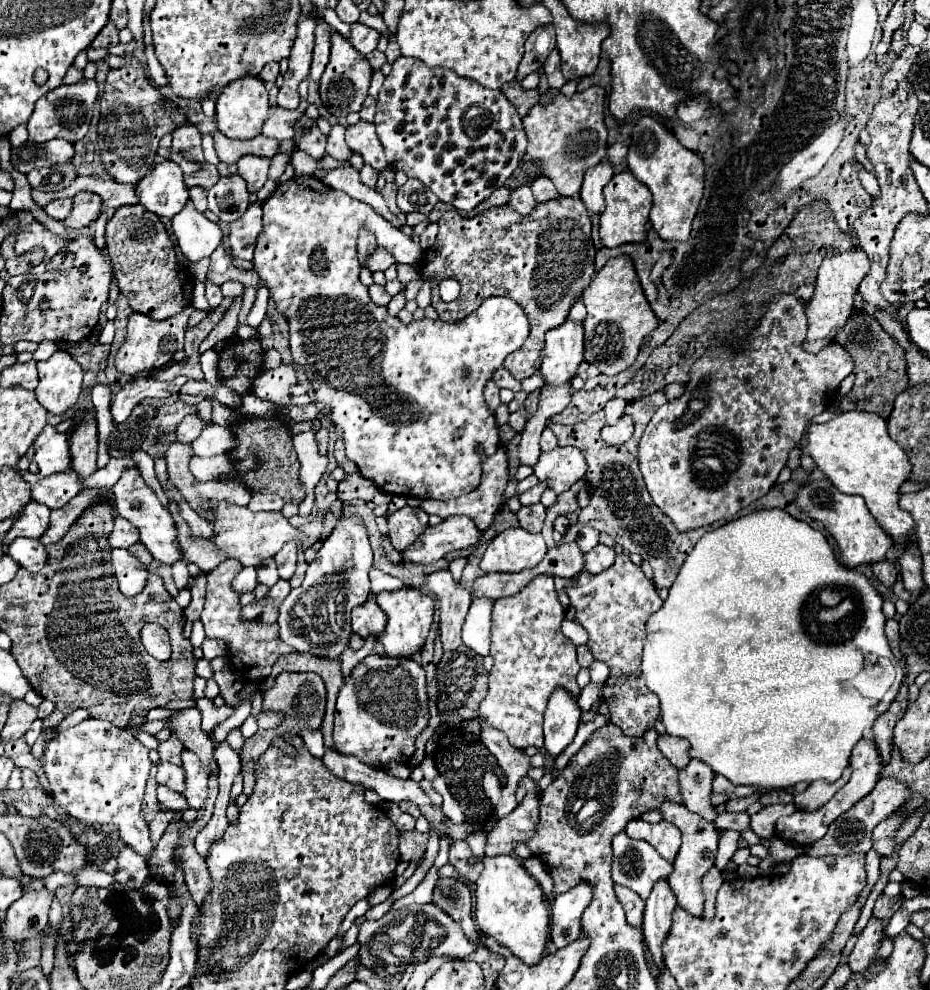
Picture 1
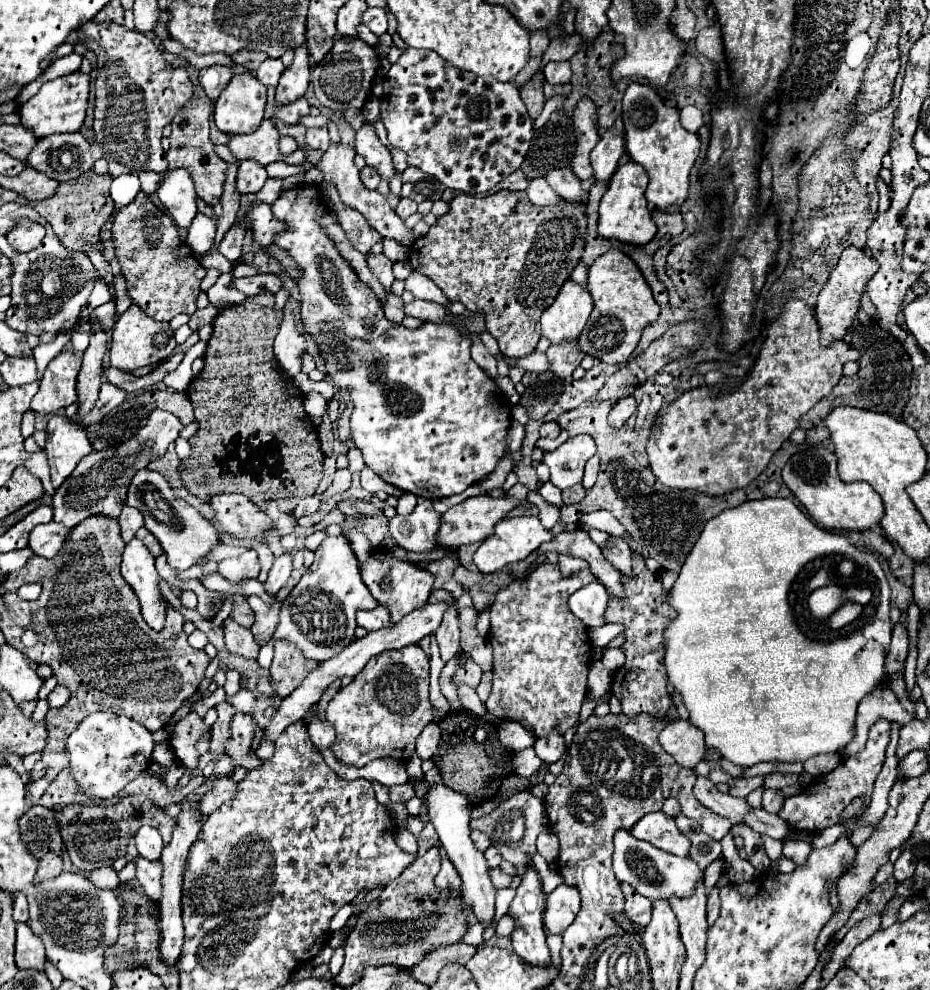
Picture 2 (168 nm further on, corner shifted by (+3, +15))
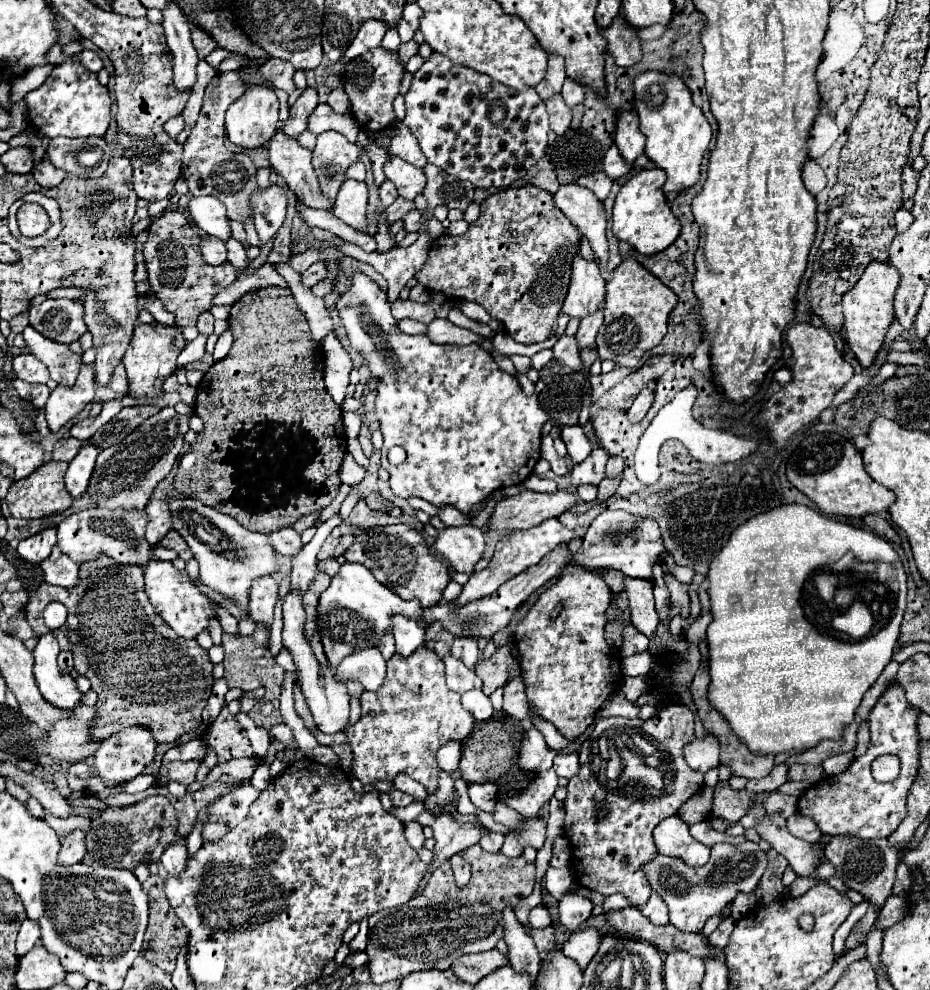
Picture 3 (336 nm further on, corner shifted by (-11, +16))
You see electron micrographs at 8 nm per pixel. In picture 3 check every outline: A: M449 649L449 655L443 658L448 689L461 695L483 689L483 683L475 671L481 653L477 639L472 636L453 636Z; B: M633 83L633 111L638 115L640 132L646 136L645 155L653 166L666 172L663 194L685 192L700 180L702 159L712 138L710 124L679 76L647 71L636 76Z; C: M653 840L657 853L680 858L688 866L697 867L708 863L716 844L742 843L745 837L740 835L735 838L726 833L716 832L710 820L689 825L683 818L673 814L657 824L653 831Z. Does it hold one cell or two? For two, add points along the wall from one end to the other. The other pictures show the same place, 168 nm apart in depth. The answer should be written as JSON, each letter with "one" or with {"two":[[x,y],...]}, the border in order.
{"A":{"two":[[449,655],[455,656],[468,667],[474,669]]},"B":"one","C":{"two":[[689,825],[688,831],[711,849]]}}

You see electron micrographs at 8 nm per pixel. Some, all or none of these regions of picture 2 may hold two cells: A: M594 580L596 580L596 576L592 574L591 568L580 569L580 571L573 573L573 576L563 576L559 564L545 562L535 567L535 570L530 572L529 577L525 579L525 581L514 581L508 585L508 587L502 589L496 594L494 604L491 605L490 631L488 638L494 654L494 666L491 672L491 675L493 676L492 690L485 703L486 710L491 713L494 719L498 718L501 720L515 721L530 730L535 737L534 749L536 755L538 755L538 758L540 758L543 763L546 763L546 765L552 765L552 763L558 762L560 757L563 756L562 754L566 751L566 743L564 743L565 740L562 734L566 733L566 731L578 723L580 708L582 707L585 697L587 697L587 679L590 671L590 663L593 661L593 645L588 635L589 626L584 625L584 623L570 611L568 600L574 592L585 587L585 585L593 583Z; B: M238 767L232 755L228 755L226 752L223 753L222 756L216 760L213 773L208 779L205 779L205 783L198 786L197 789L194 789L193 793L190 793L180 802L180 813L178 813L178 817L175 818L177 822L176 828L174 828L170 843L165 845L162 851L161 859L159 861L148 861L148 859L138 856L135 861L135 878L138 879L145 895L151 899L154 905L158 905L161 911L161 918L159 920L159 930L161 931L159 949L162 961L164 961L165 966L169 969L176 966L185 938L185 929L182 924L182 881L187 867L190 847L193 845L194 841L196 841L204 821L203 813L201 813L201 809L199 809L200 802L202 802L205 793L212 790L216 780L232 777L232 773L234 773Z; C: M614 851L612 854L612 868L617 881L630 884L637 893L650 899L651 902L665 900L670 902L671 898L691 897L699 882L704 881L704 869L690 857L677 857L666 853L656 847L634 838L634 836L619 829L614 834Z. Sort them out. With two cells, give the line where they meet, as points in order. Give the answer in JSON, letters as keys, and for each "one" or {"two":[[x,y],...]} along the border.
{"A":{"two":[[561,734],[554,729],[544,737],[535,738]]},"B":{"two":[[160,860],[162,866],[161,898],[158,905]]},"C":"one"}

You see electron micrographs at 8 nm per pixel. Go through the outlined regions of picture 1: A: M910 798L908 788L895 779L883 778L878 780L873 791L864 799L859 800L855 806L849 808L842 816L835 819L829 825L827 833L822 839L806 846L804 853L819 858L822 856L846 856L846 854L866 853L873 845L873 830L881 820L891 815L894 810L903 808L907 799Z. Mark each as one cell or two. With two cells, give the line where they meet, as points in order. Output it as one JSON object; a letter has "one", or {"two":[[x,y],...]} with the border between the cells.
{"A":"one"}

